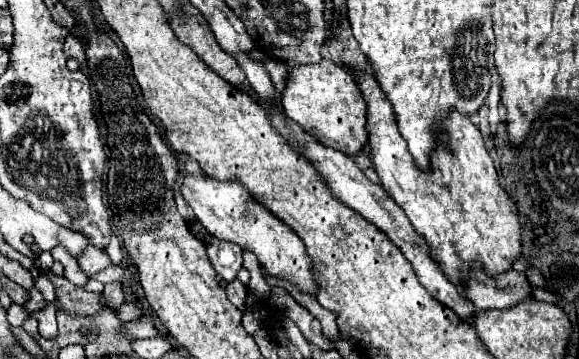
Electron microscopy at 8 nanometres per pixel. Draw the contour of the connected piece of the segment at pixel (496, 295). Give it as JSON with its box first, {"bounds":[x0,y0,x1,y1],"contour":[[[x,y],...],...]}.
{"bounds":[464,266,532,310],"contour":[[[480,266],[472,268],[470,286],[466,286],[464,292],[470,302],[482,310],[494,310],[494,308],[512,308],[520,302],[526,302],[532,296],[532,286],[524,272],[510,270],[506,274],[500,274],[500,278],[490,278],[482,272]]]}

